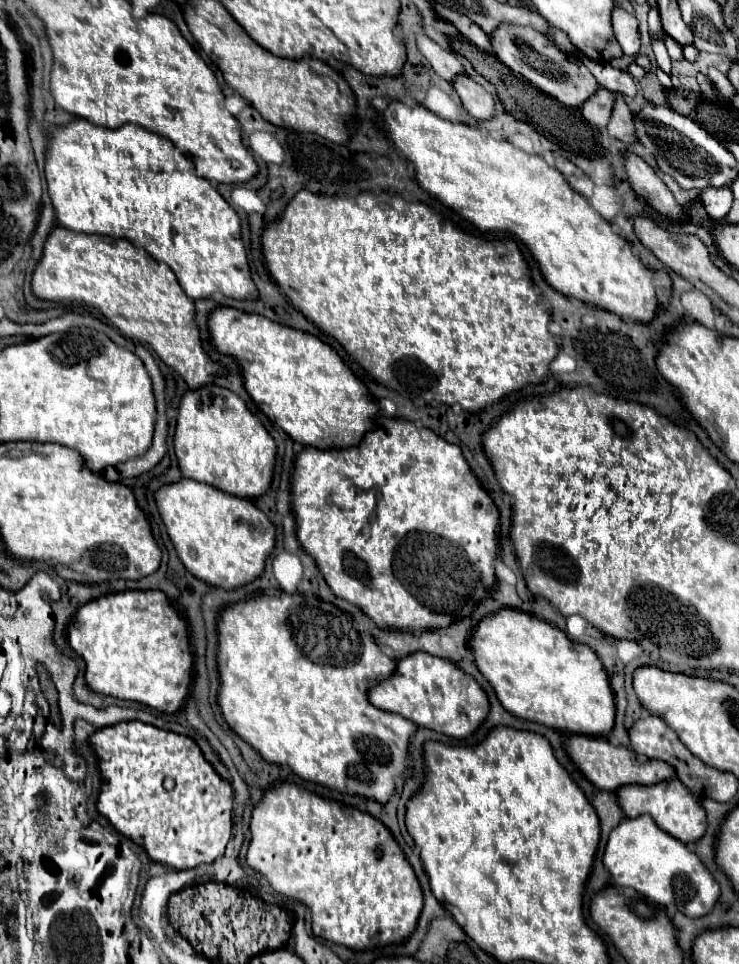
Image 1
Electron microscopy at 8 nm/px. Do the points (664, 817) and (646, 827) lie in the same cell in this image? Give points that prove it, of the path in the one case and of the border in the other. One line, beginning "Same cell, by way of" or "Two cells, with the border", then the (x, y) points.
Two cells, with the border (626, 818), (640, 817), (644, 814), (651, 815), (655, 823), (663, 831), (691, 846)

